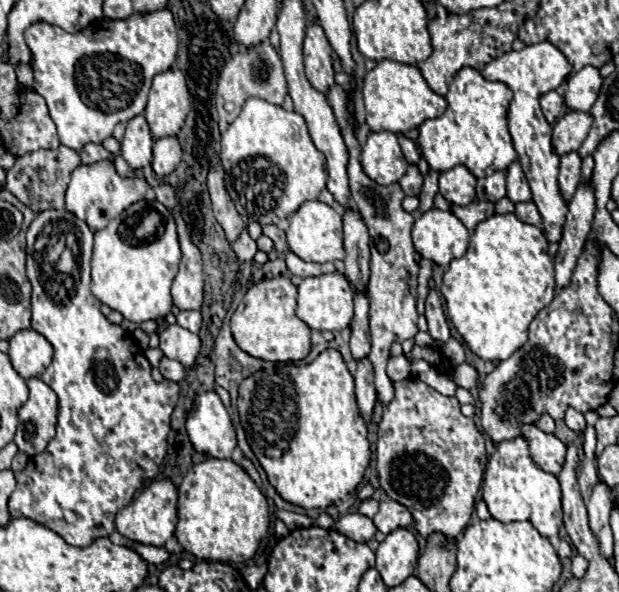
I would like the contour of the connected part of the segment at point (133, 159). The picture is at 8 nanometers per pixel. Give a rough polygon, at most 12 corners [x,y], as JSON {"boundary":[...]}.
{"boundary":[[142,115],[126,123],[120,155],[132,171],[150,165],[154,141]]}

